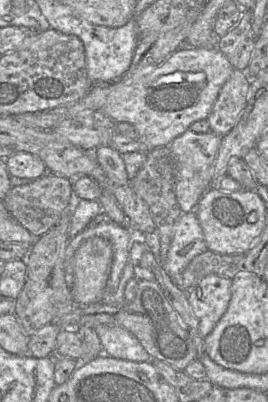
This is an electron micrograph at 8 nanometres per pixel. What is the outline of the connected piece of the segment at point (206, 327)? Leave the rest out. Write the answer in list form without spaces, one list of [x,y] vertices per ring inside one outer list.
[[[208,275],[186,291],[203,338],[211,333],[225,314],[231,299],[231,284],[231,279]]]

